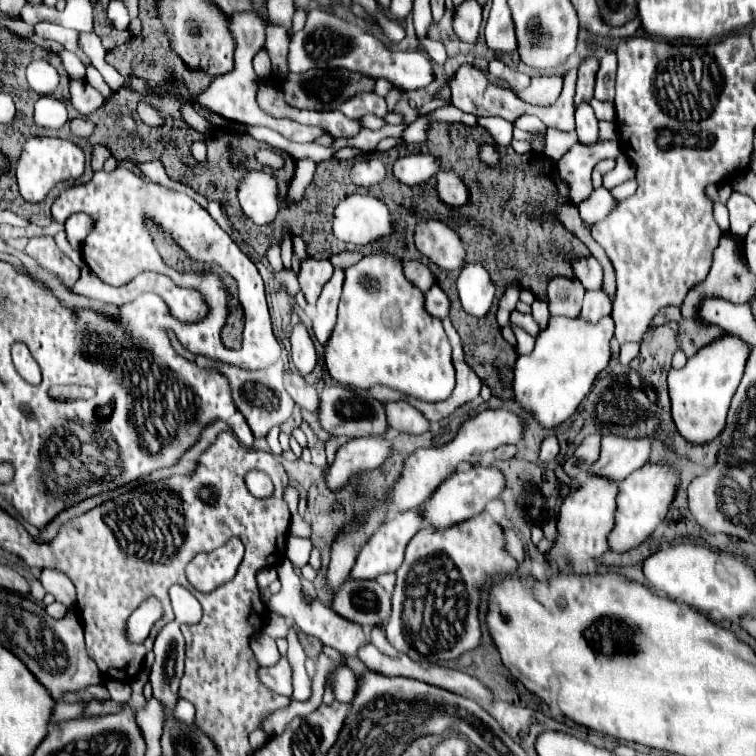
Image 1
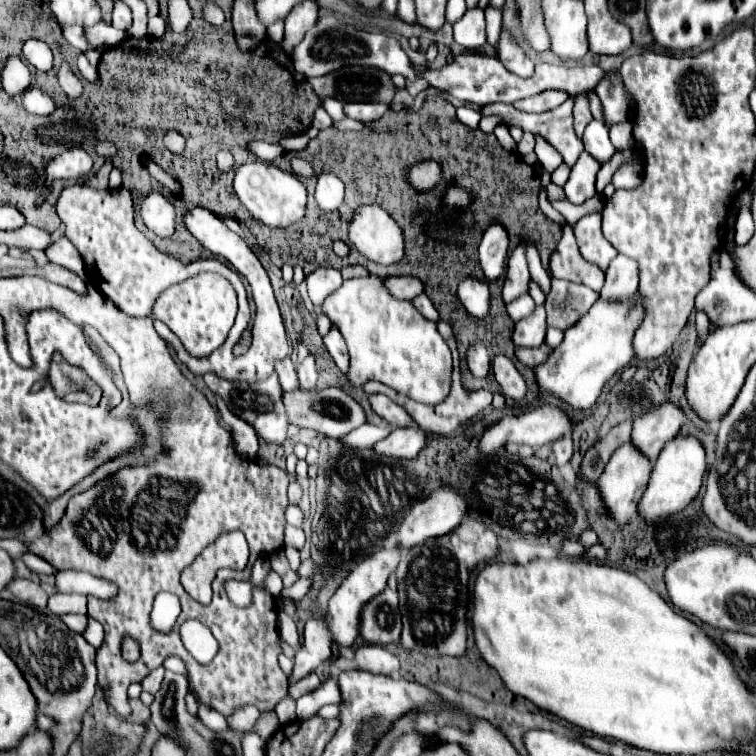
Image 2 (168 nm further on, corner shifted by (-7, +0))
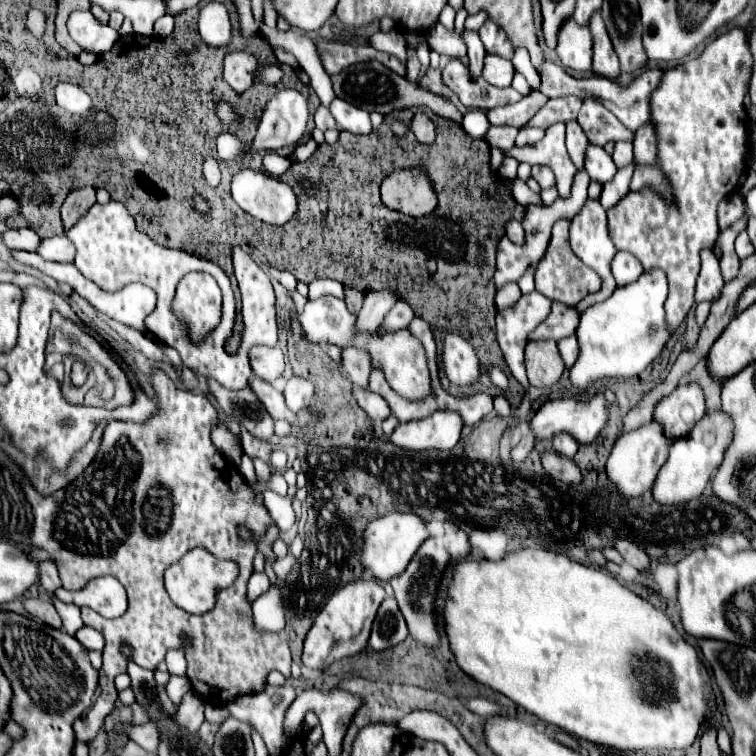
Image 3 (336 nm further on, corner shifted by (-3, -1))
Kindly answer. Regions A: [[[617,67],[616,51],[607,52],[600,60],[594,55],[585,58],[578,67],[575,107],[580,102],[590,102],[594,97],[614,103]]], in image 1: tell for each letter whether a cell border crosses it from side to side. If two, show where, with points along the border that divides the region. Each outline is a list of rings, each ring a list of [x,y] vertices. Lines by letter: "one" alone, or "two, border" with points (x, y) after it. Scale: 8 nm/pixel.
A: two, border (600, 60), (593, 87), (594, 96)

